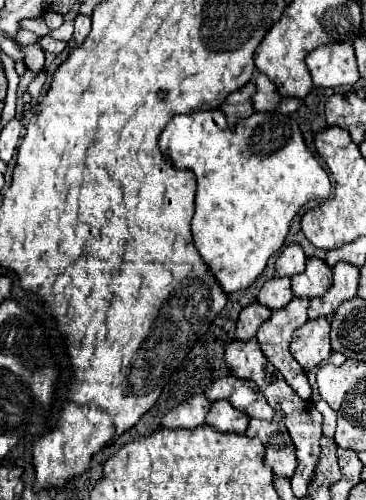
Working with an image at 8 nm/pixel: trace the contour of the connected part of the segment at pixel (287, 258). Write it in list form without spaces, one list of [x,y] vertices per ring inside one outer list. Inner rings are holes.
[[[287,245],[275,263],[275,275],[293,277],[293,275],[305,271],[305,263],[307,263],[307,257],[305,257],[303,249],[299,245]]]

